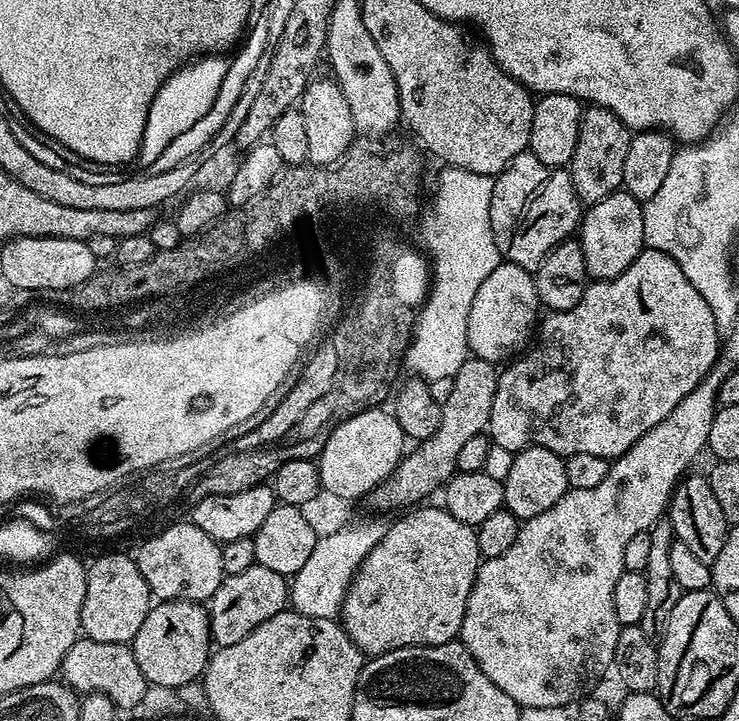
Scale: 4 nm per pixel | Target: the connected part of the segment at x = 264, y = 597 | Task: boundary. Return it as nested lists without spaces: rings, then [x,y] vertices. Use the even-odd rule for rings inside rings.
[[[261,564],[242,570],[242,574],[225,576],[207,605],[213,645],[221,648],[234,646],[234,642],[246,638],[254,626],[262,626],[266,618],[274,618],[274,614],[285,611],[289,600],[289,581],[274,570],[266,570],[266,566]]]

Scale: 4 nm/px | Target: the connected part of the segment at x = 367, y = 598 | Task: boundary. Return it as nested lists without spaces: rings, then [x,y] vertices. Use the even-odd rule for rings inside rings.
[[[416,506],[384,529],[384,537],[356,571],[339,619],[365,657],[399,648],[438,646],[460,635],[466,602],[482,557],[476,528],[458,522],[444,507]]]

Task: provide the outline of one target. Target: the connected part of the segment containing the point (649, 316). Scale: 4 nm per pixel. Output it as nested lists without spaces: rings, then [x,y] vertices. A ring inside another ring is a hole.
[[[645,247],[638,259],[622,274],[609,280],[589,283],[578,306],[565,312],[548,312],[543,317],[538,328],[538,335],[531,347],[519,358],[513,359],[507,365],[509,368],[505,372],[503,369],[496,377],[494,406],[490,410],[490,422],[486,432],[493,445],[497,449],[505,448],[508,454],[521,452],[530,446],[542,446],[546,450],[554,450],[565,458],[574,454],[598,454],[603,460],[611,462],[616,457],[626,454],[626,450],[630,450],[630,446],[634,446],[634,442],[638,442],[638,438],[642,438],[642,434],[646,434],[654,426],[658,426],[658,422],[662,422],[666,418],[666,414],[670,414],[670,410],[674,410],[674,406],[678,406],[678,402],[682,402],[682,398],[686,398],[686,394],[690,394],[690,390],[694,390],[702,383],[708,371],[715,366],[721,356],[722,337],[718,334],[714,314],[710,314],[710,306],[706,306],[706,298],[702,298],[702,294],[698,294],[698,290],[694,290],[694,286],[690,286],[690,278],[686,278],[686,274],[682,274],[682,266],[678,266],[678,262],[674,262],[674,258],[670,258],[670,254],[662,254],[662,250]]]

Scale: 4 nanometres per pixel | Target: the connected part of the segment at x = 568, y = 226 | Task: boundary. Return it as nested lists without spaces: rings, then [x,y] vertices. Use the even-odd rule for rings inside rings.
[[[530,150],[518,154],[494,179],[494,190],[490,202],[490,226],[494,242],[501,257],[507,263],[534,270],[557,248],[563,240],[569,239],[579,229],[582,219],[582,201],[576,197],[572,185],[572,173],[564,168],[548,168]]]

